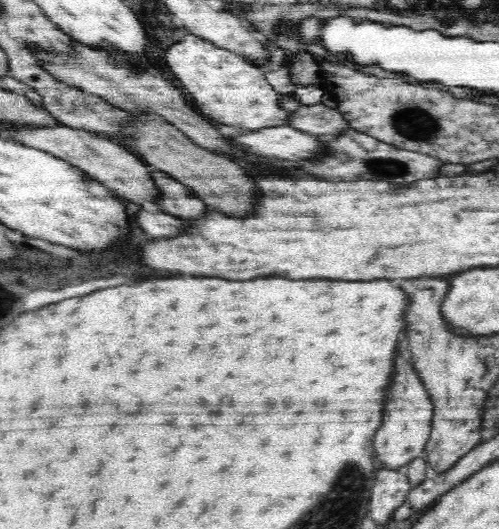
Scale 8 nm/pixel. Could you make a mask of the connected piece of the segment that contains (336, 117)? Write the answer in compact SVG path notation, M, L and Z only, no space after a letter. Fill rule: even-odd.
M321 101L315 105L302 104L292 113L290 127L319 137L340 135L349 124L338 109L330 109Z

